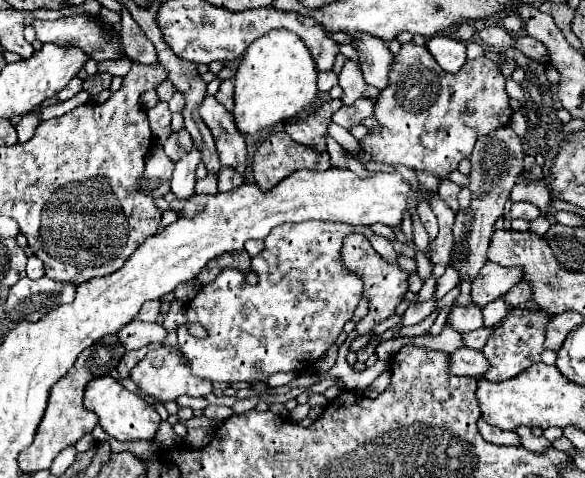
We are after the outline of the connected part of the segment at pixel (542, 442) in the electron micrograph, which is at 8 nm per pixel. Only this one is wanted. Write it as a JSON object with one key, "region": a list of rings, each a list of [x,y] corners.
{"region":[[[529,427],[515,429],[515,431],[521,435],[521,445],[523,445],[527,451],[531,451],[531,453],[543,455],[543,453],[549,449],[549,445],[551,445],[551,441],[547,441],[545,437],[535,437]]]}

